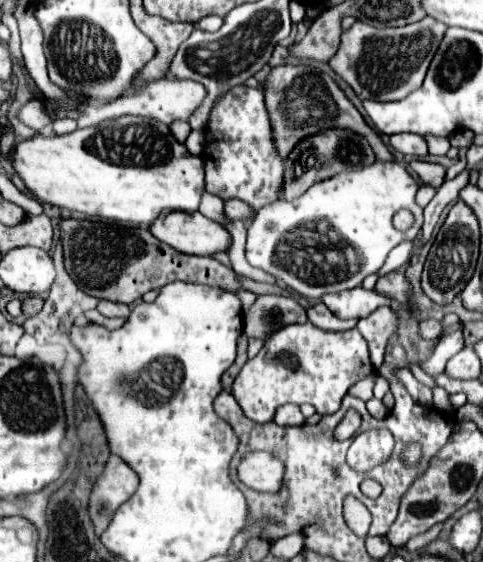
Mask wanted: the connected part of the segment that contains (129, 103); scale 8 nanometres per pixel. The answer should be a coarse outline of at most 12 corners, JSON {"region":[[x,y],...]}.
{"region":[[163,78],[109,104],[81,104],[77,128],[123,114],[187,120],[205,88]]}

